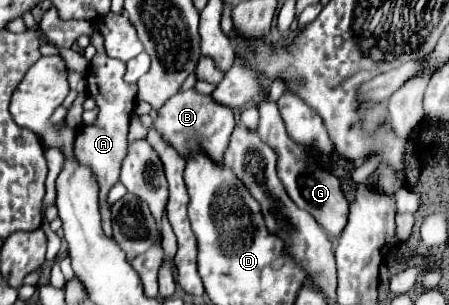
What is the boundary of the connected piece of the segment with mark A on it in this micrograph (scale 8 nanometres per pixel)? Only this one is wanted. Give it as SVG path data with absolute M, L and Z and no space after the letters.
M101 34L91 36L91 44L97 48L97 54L91 60L91 68L87 70L87 92L93 96L93 100L99 106L99 114L91 126L83 126L75 138L75 158L89 166L97 184L99 184L99 204L102 215L102 226L104 233L111 236L111 218L109 218L109 206L105 204L105 196L109 188L119 180L119 168L127 154L127 130L129 120L135 108L135 94L137 84L127 84L123 80L125 76L125 62L109 58L103 52L103 38Z

